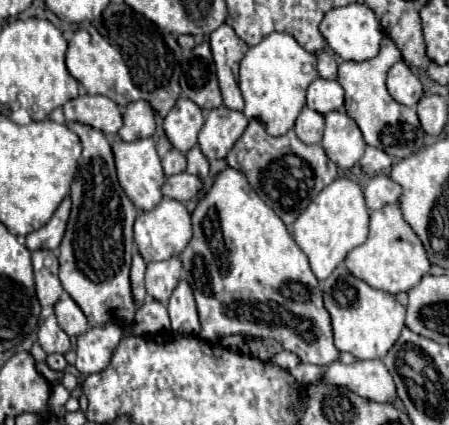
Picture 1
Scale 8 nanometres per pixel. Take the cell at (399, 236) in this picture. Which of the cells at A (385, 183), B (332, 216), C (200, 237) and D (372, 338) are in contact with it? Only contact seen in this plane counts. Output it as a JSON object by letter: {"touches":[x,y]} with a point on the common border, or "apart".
{"A":{"touches":[384,205]},"B":{"touches":[363,242]},"C":"apart","D":{"touches":[365,281]}}

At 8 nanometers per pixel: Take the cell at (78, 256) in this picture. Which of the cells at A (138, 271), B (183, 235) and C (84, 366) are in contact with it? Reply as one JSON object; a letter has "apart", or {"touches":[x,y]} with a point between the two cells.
{"A":{"touches":[130,281]},"B":{"touches":[133,230]},"C":{"touches":[108,322]}}

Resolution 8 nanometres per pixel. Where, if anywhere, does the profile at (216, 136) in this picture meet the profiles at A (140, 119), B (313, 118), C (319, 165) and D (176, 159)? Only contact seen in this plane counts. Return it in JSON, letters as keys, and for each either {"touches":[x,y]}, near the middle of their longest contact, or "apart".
{"A":"apart","B":"apart","C":{"touches":[238,139]},"D":"apart"}

